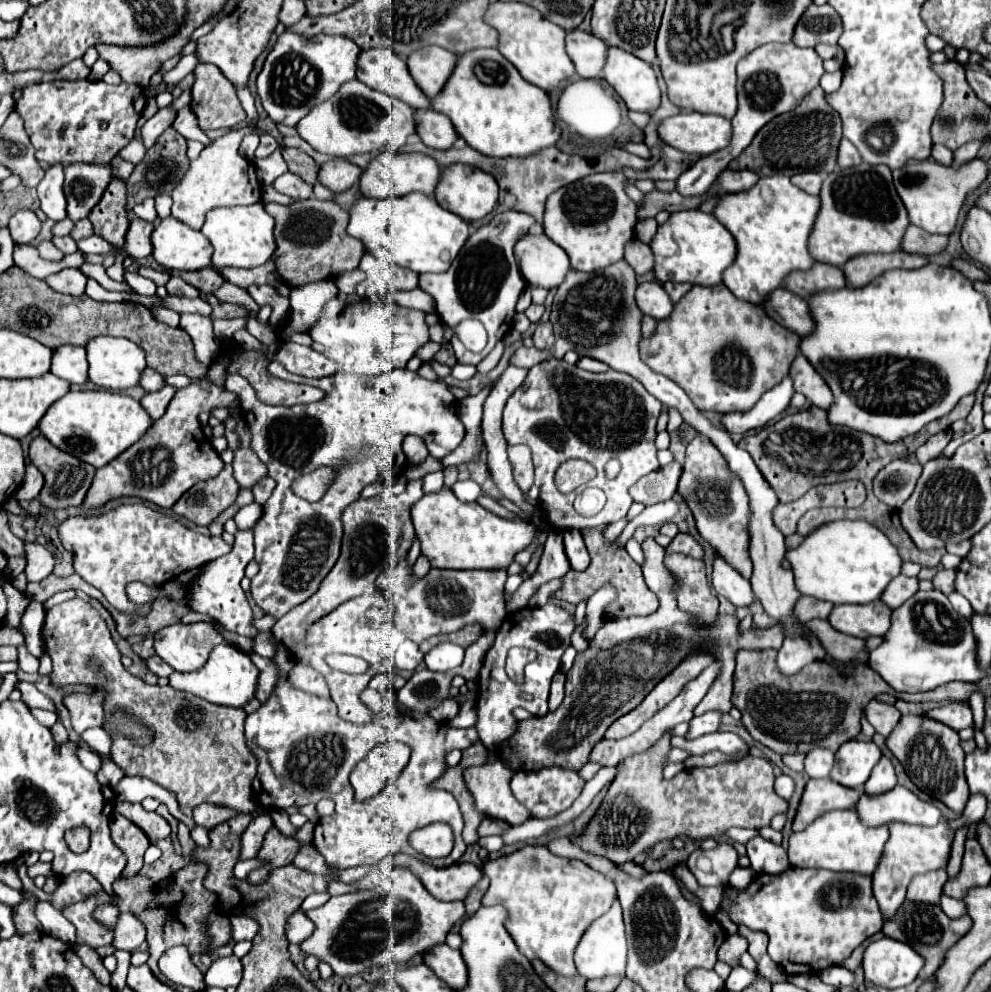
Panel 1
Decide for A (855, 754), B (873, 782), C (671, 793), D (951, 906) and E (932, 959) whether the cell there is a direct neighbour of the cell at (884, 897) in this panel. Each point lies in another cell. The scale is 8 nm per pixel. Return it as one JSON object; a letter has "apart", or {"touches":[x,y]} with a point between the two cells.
{"A":"apart","B":"apart","C":"apart","D":"apart","E":{"touches":[896,913]}}

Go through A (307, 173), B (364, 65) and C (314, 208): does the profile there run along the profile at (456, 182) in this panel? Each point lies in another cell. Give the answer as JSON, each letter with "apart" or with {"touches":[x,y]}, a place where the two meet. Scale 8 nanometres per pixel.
{"A":"apart","B":"apart","C":"apart"}

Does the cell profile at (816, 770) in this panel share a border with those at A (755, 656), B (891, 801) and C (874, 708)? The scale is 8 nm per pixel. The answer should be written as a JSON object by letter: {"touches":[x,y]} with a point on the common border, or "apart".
{"A":{"touches":[821,747]},"B":"apart","C":"apart"}

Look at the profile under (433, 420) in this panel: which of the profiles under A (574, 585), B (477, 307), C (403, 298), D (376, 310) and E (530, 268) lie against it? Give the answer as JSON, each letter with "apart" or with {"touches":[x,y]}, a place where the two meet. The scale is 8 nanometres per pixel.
{"A":"apart","B":"apart","C":"apart","D":{"touches":[359,374]},"E":"apart"}

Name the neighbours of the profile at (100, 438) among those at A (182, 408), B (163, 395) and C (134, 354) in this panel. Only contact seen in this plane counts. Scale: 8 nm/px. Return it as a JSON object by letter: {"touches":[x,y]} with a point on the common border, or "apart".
{"A":{"touches":[127,448]},"B":{"touches":[146,411]},"C":{"touches":[111,390]}}

